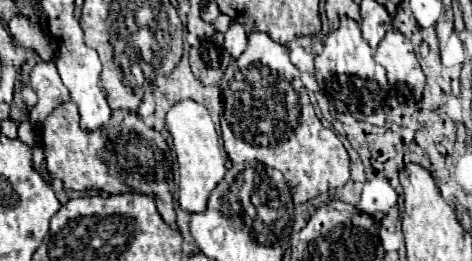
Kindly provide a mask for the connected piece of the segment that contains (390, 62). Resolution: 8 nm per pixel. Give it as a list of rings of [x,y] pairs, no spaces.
[[[391,28],[383,42],[375,48],[375,62],[387,70],[391,88],[397,92],[397,100],[415,106],[421,102],[425,90],[425,74],[417,62],[413,44],[397,30]]]

